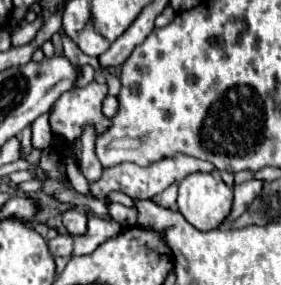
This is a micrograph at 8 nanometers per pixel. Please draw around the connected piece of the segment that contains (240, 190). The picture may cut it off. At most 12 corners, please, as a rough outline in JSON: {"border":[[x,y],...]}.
{"border":[[248,180],[234,186],[232,212],[224,222],[236,218],[252,204],[260,180]]}

